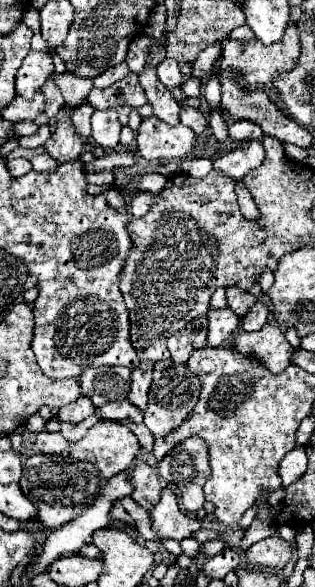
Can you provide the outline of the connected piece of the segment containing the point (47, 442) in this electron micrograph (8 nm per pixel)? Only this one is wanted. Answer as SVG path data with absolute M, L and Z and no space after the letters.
M40 433L36 439L36 447L40 453L58 455L68 449L68 441L60 433Z

